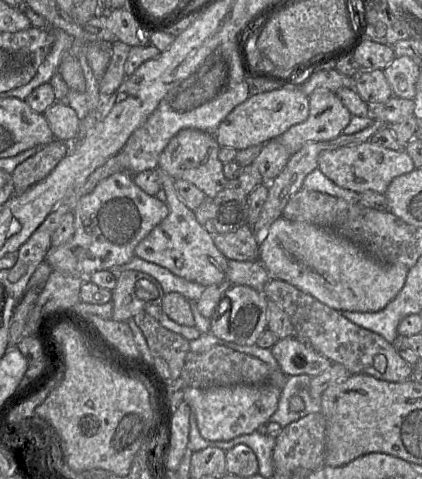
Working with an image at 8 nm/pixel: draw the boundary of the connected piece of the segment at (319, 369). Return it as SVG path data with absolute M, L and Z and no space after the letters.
M297 337L280 339L270 348L280 370L287 376L318 376L328 370L333 362Z

